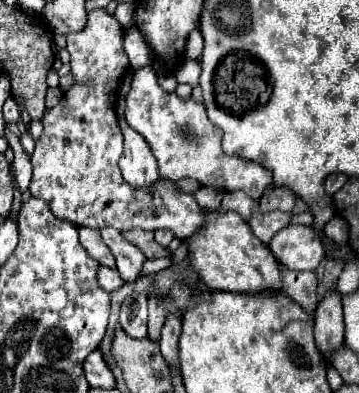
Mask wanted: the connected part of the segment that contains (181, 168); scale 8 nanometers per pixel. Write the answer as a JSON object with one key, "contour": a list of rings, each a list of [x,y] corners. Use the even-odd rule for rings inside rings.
{"contour":[[[150,65],[134,73],[134,81],[126,97],[124,113],[128,125],[146,139],[152,153],[156,155],[160,163],[160,175],[170,181],[192,177],[202,185],[218,187],[220,191],[242,189],[254,201],[258,201],[262,193],[268,189],[268,185],[272,183],[270,169],[242,157],[226,155],[222,151],[222,131],[218,131],[214,123],[210,123],[204,103],[196,101],[194,97],[182,99],[176,93],[164,91],[156,83],[156,73]]]}

